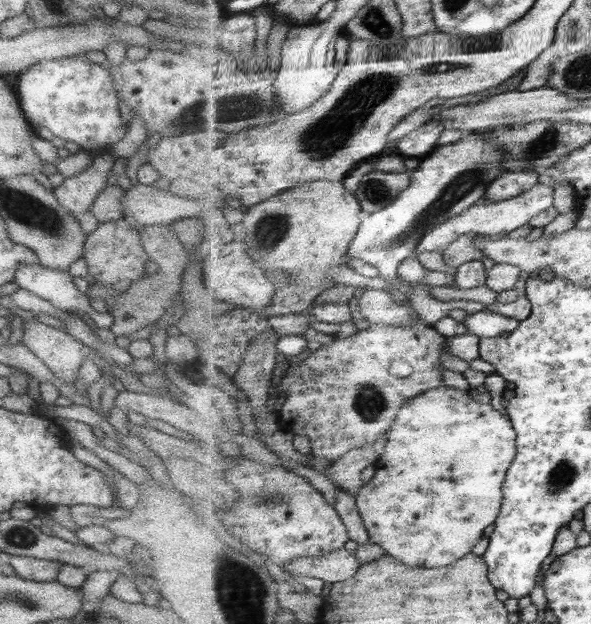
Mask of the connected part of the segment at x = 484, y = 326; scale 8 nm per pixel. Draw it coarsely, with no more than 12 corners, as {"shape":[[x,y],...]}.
{"shape":[[480,310],[463,321],[480,338],[511,335],[518,319]]}

